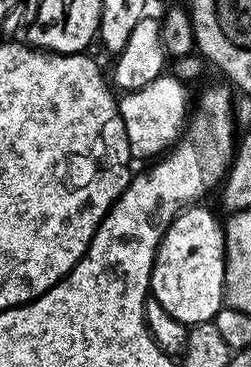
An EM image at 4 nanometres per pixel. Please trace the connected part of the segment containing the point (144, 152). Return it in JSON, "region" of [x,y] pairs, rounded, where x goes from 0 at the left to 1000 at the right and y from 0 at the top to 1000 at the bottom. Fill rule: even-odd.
{"region":[[[653,199],[582,237],[514,245],[474,267],[474,308],[502,349],[506,395],[538,436],[602,436],[649,420],[713,381],[757,302],[745,243],[745,229],[717,213]]]}

